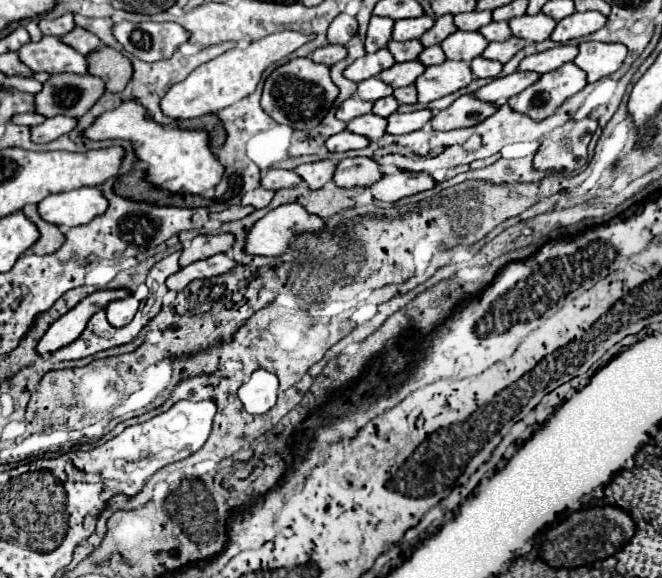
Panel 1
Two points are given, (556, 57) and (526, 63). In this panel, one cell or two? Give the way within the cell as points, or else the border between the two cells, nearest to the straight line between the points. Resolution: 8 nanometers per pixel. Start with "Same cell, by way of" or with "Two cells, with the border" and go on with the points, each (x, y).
Same cell, by way of (541, 59)

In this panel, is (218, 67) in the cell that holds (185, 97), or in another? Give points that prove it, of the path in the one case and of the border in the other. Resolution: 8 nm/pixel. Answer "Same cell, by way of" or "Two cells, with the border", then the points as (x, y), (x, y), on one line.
Same cell, by way of (207, 76)

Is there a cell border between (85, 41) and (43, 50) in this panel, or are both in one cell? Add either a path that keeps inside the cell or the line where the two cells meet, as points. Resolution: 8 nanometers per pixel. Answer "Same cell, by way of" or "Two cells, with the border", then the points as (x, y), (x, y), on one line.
Two cells, with the border (62, 38), (65, 44), (71, 45), (73, 48), (75, 48), (75, 50), (77, 50), (77, 52), (83, 53), (85, 56), (88, 57)

